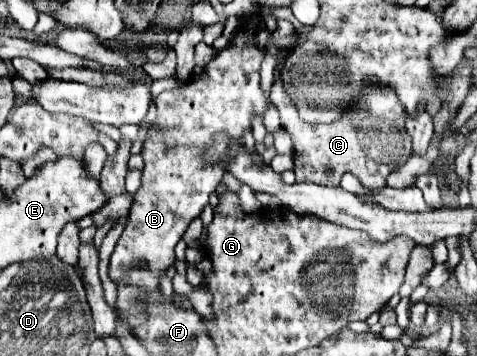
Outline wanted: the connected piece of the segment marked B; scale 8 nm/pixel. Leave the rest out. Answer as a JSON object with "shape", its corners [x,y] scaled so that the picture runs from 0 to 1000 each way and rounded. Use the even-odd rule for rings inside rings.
{"shape":[[[526,51],[526,62],[493,96],[488,124],[438,174],[430,213],[409,213],[400,236],[375,258],[342,258],[325,275],[325,376],[312,376],[300,404],[296,438],[304,472],[296,528],[283,545],[283,573],[266,607],[241,708],[233,713],[229,747],[229,770],[249,809],[245,865],[270,916],[308,899],[300,826],[333,803],[333,775],[367,736],[371,680],[388,657],[396,624],[421,601],[442,539],[451,539],[472,489],[468,466],[421,455],[447,376],[488,371],[488,388],[505,382],[514,360],[526,360],[526,331],[551,326],[560,309],[556,270],[543,247],[543,185],[551,152],[535,135],[535,101],[543,96],[539,62],[539,51]],[[296,730],[304,730],[304,753],[275,753]]]}

